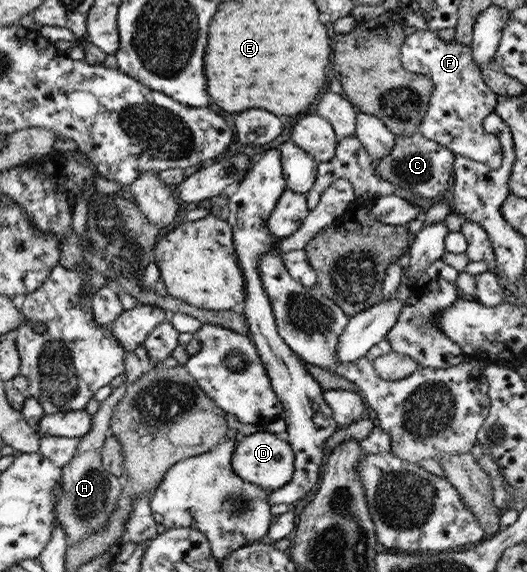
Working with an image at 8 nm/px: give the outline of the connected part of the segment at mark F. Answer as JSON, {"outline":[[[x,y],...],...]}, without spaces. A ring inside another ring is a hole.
{"outline":[[[427,27],[425,31],[417,30],[406,36],[400,46],[400,59],[408,73],[427,76],[434,84],[428,110],[421,121],[419,133],[432,142],[447,148],[455,156],[471,158],[471,160],[485,164],[491,170],[500,168],[503,162],[501,142],[497,137],[485,133],[485,129],[483,129],[483,121],[493,113],[498,95],[485,85],[480,68],[471,57],[470,47],[457,42],[456,39],[450,43],[444,42],[437,37],[437,31]]]}

